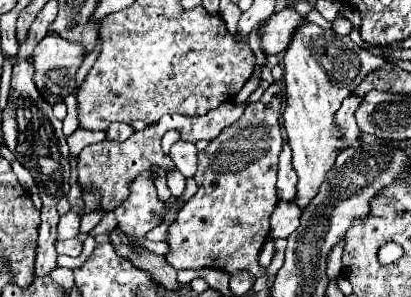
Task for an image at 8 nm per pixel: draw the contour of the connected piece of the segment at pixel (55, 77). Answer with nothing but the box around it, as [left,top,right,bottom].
[31,34,83,104]

